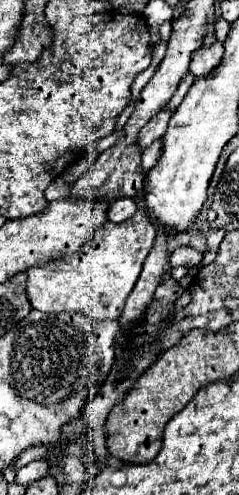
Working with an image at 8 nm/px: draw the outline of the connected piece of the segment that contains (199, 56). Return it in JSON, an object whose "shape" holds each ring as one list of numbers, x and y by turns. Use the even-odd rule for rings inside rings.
{"shape":[[215,41,213,45,209,47,199,47,195,53,193,53,193,59,191,59,191,71,195,77,203,77,207,75,213,67,217,67,217,63,221,61,223,57,223,43]]}

